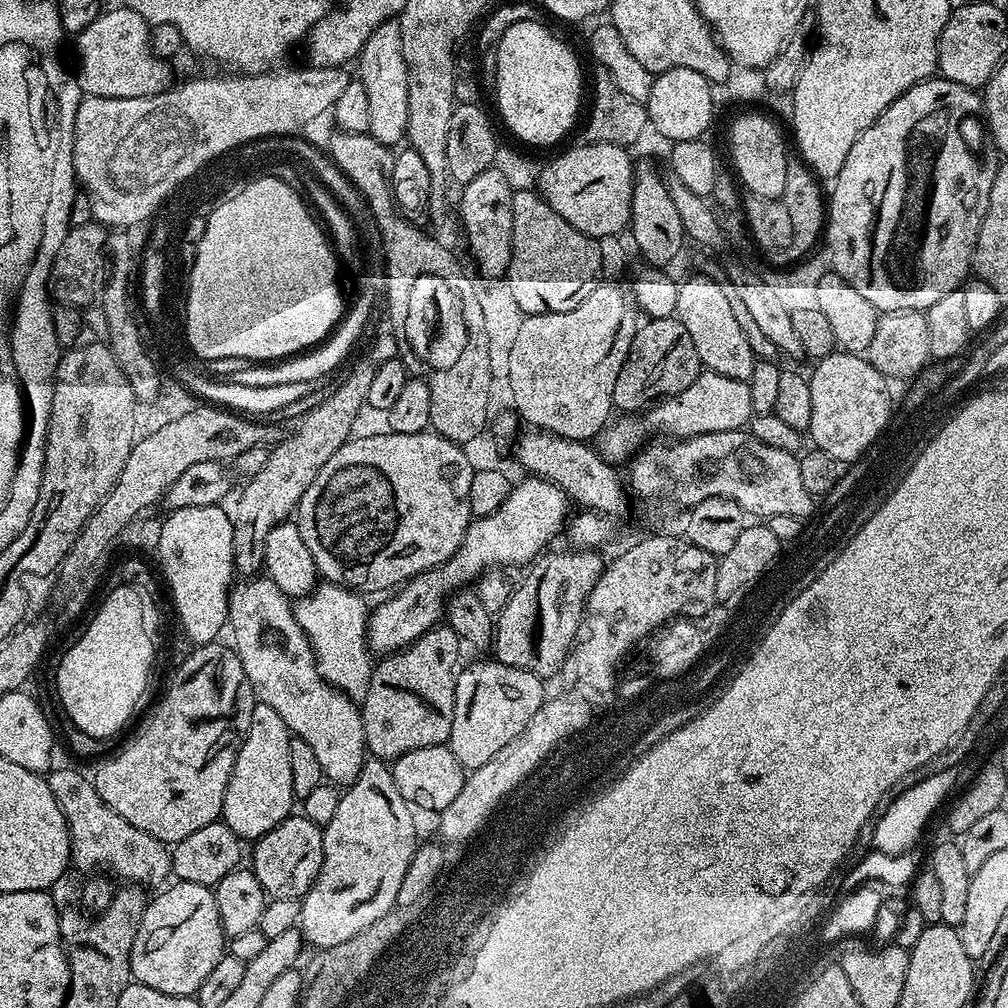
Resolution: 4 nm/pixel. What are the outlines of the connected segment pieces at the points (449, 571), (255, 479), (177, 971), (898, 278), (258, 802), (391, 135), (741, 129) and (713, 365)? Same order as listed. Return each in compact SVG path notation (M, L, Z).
M529 475L524 479L528 480L517 483L506 502L502 502L494 514L473 519L460 549L438 570L429 570L415 576L384 598L389 600L371 609L368 617L368 647L373 653L391 654L413 644L423 632L437 627L445 619L446 594L471 585L485 570L508 566L504 564L527 565L535 561L559 532L561 535L570 516L569 496L561 490L560 485L553 484L551 480L543 480L541 476Z
M391 334L378 337L373 342L372 349L349 370L348 377L321 404L314 405L301 418L300 425L288 437L285 435L269 451L266 466L262 466L262 470L258 470L258 474L249 476L243 481L244 489L241 490L240 497L236 500L236 505L230 508L228 512L230 526L234 530L234 558L236 559L234 568L237 573L248 572L244 574L256 574L264 568L266 534L270 534L270 530L274 526L278 526L283 520L289 519L295 513L296 507L300 505L302 494L306 494L310 482L314 482L314 478L318 478L318 470L322 470L322 466L326 466L326 462L330 462L330 454L334 454L334 450L342 447L353 435L352 427L355 426L356 419L360 416L360 411L365 411L368 395L370 394L370 385L374 382L374 374L378 374L378 366L382 366L382 362L387 360L397 359L397 356L396 339Z
M185 880L169 883L160 891L164 890L156 897L153 895L144 907L130 958L132 979L142 986L162 990L162 994L195 996L202 982L206 982L206 974L226 954L216 893L207 884Z
M933 78L924 80L920 84L915 84L910 90L906 90L906 94L902 94L891 104L876 121L869 126L869 128L861 134L858 142L854 142L854 146L850 146L850 154L846 154L846 162L842 162L842 170L838 170L836 179L830 184L830 199L826 204L826 240L828 236L828 252L832 255L832 264L830 264L831 271L837 272L842 279L850 282L850 286L854 286L854 290L858 290L858 294L862 294L862 298L866 298L866 302L870 302L870 306L874 306L877 313L883 314L886 312L924 312L930 306L934 306L934 302L938 302L938 298L945 297L950 294L955 288L961 287L969 279L970 276L970 261L972 253L976 251L976 239L980 233L980 222L984 219L986 210L988 209L988 199L990 198L990 190L992 189L992 178L994 175L993 169L980 168L980 160L974 153L968 149L968 144L964 141L964 136L960 133L960 123L971 114L972 111L981 107L982 100L973 89L962 86L958 82L950 82L943 78Z
M257 703L252 709L252 720L236 752L234 770L224 795L222 823L230 826L241 841L255 842L278 826L287 816L293 815L294 797L290 782L290 742L286 722L278 718L270 706Z
M399 19L382 22L373 30L362 46L358 57L359 64L358 78L362 86L366 86L366 95L370 101L370 126L367 133L383 144L399 145L408 134L408 67L406 58L402 58L402 30Z
M748 112L745 116L738 117L728 132L728 148L732 151L732 164L744 183L745 193L775 200L783 197L790 157L788 148L784 145L784 136L774 121L767 120L756 112Z
M693 274L689 280L680 280L676 290L676 319L690 330L690 339L694 341L694 350L698 350L701 365L714 374L722 374L726 378L751 380L758 357L750 350L750 342L746 342L746 334L742 334L742 326L738 326L738 318L734 318L733 297L729 289L720 280L711 280L709 276Z

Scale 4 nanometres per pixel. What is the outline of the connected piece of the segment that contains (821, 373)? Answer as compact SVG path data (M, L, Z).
M843 350L831 352L826 358L815 361L814 367L816 369L808 376L812 413L806 429L807 435L810 440L812 435L811 443L815 447L832 455L833 458L845 462L856 460L883 434L884 427L892 416L892 396L888 393L889 381L868 359L855 352Z

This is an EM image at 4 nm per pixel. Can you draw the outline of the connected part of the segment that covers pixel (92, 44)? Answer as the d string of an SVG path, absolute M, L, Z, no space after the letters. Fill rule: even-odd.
M121 6L121 8L112 8L109 10L101 11L98 18L94 18L94 22L90 22L90 26L86 26L86 30L75 33L74 40L76 40L76 68L74 67L74 75L78 86L80 87L81 93L84 96L97 96L98 98L146 98L147 96L153 96L159 92L164 92L173 83L174 77L170 69L169 61L160 60L152 52L152 47L148 41L148 21L142 18L142 14L138 14L134 9Z

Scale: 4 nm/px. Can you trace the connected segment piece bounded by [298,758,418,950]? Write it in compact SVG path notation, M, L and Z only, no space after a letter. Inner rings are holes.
M365 759L362 770L347 788L341 795L334 818L330 818L330 822L322 828L322 870L314 886L310 886L310 890L300 901L300 935L311 947L313 944L313 949L316 950L341 945L347 939L354 938L360 931L366 930L372 923L378 922L391 910L418 847L416 820L412 817L413 809L402 798L402 794L398 794L398 786L394 786L391 767L385 761Z

